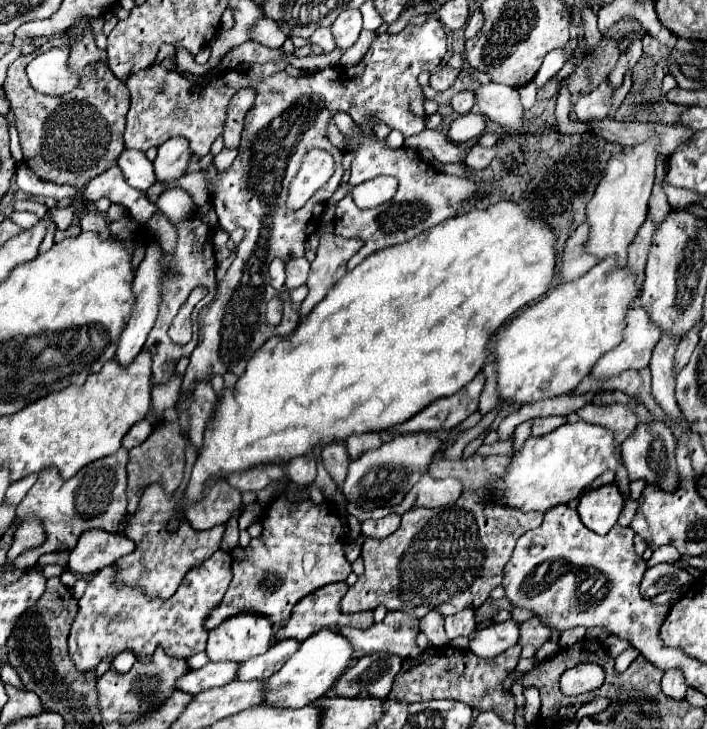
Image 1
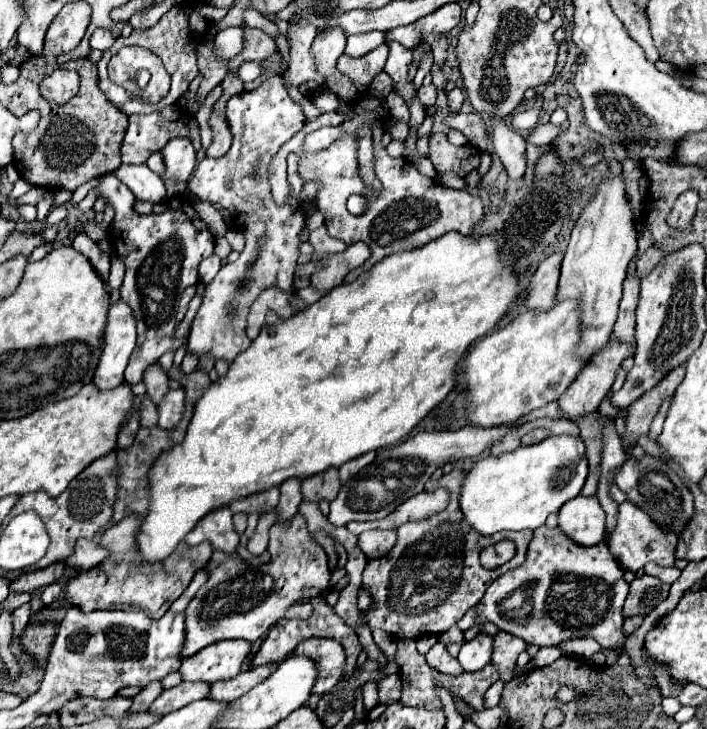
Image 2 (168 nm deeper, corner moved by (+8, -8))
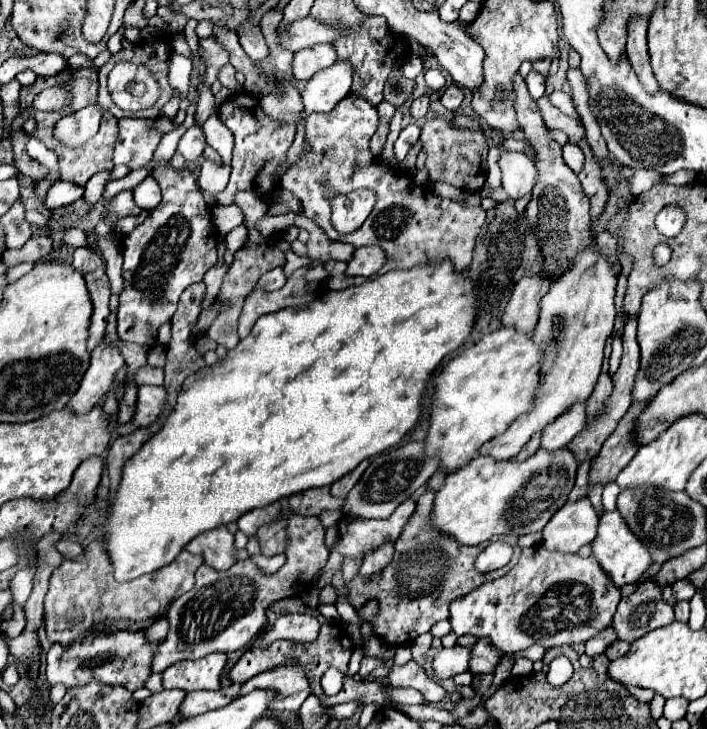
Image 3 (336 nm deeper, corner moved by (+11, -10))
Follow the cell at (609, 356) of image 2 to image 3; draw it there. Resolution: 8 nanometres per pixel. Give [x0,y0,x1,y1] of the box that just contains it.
[542,402,586,448]

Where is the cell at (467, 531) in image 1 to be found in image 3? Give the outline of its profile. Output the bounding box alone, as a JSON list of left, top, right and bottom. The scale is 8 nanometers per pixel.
[346,490,522,644]

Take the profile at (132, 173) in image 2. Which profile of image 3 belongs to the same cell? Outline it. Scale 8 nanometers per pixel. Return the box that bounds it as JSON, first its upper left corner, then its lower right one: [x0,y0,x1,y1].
[134,174,162,210]

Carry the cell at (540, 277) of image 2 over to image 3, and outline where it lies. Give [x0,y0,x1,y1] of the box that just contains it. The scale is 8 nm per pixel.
[502,274,550,332]

